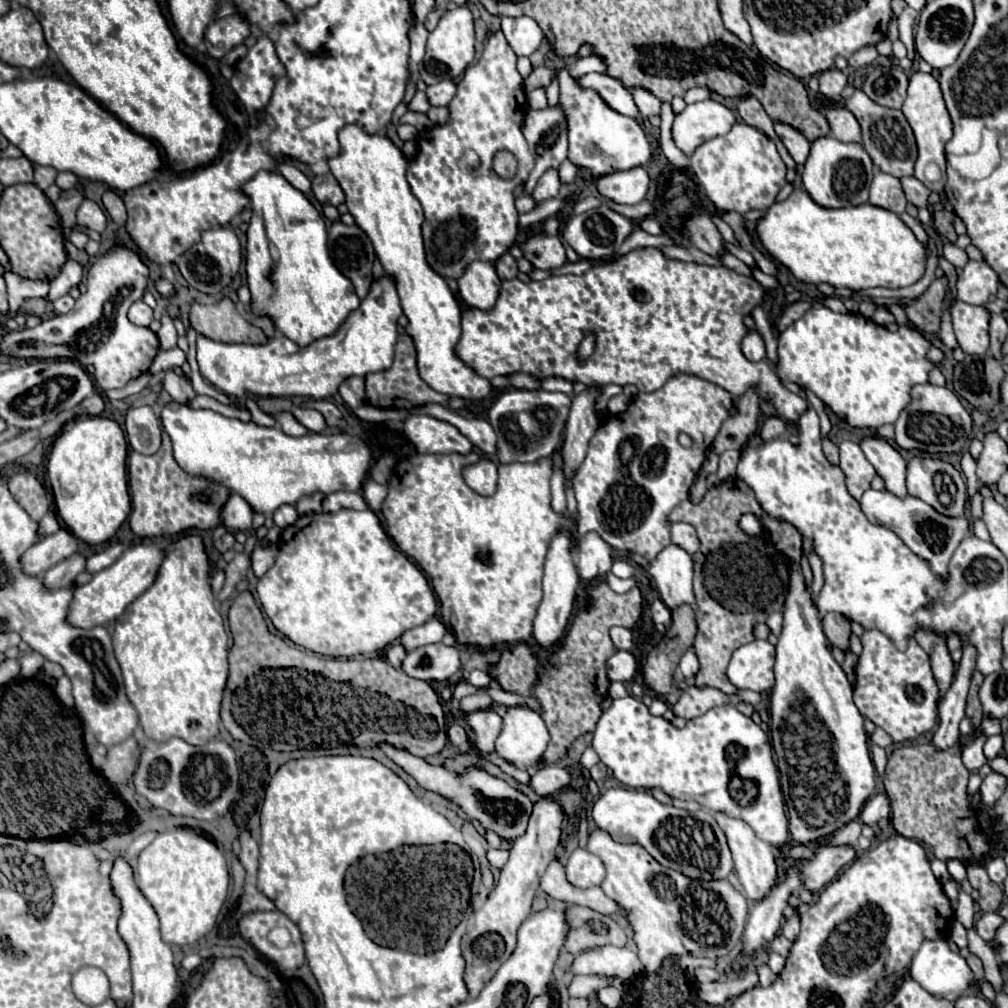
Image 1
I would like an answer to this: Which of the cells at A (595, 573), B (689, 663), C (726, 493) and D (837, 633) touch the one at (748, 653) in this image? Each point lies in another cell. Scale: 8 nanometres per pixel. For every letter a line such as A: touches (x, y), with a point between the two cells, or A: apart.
A: apart
B: apart
C: touches (729, 662)
D: apart

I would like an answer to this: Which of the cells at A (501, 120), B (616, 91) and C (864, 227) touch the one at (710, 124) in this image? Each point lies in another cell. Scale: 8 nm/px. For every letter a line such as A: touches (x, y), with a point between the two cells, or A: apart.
A: apart
B: apart
C: apart

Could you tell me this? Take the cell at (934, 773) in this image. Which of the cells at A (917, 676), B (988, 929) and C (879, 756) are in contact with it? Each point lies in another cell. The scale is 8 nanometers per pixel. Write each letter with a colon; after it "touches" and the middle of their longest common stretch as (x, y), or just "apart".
A: touches (904, 744)
B: touches (987, 911)
C: touches (885, 766)

